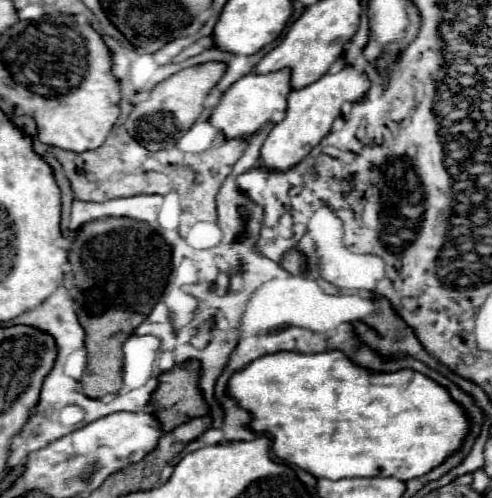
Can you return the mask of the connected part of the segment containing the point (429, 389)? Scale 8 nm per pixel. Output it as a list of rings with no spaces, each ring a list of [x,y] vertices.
[[[332,350],[332,352],[322,352],[322,354],[300,354],[300,352],[276,352],[276,354],[268,354],[262,358],[256,358],[254,362],[250,362],[248,366],[244,366],[242,370],[238,370],[236,374],[232,374],[232,378],[228,380],[226,386],[226,394],[242,408],[246,410],[252,420],[248,424],[248,428],[256,434],[266,434],[272,438],[272,452],[288,462],[294,464],[298,468],[302,468],[304,472],[316,476],[316,478],[328,478],[328,480],[342,480],[342,478],[372,478],[372,476],[392,476],[398,480],[412,480],[418,478],[426,472],[430,472],[432,468],[436,468],[438,464],[442,464],[452,452],[456,452],[468,432],[468,420],[464,418],[464,410],[450,398],[448,390],[438,386],[436,382],[432,382],[430,378],[426,378],[420,372],[414,370],[400,370],[400,372],[392,372],[392,374],[376,374],[376,372],[368,372],[360,366],[354,366],[340,350]]]

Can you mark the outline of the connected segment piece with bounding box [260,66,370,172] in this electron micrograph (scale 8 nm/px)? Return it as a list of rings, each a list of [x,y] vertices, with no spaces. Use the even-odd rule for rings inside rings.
[[[344,66],[336,74],[324,74],[310,86],[290,92],[286,118],[272,128],[264,146],[260,148],[260,166],[270,172],[286,172],[294,168],[330,132],[334,118],[340,114],[340,104],[346,100],[348,102],[360,100],[368,88],[370,82],[364,72],[356,72],[352,66]]]

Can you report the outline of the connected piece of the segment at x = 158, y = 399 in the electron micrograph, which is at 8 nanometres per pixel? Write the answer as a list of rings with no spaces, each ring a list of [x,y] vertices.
[[[188,360],[158,376],[158,386],[150,394],[150,404],[152,404],[152,414],[158,418],[162,432],[170,432],[176,426],[192,420],[196,416],[208,414],[208,406],[202,400],[202,394],[198,390],[198,372],[200,372],[200,364],[196,360]]]

